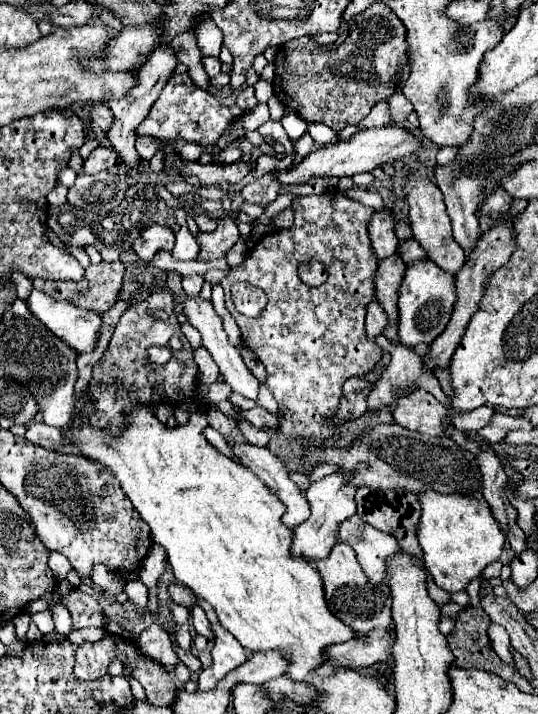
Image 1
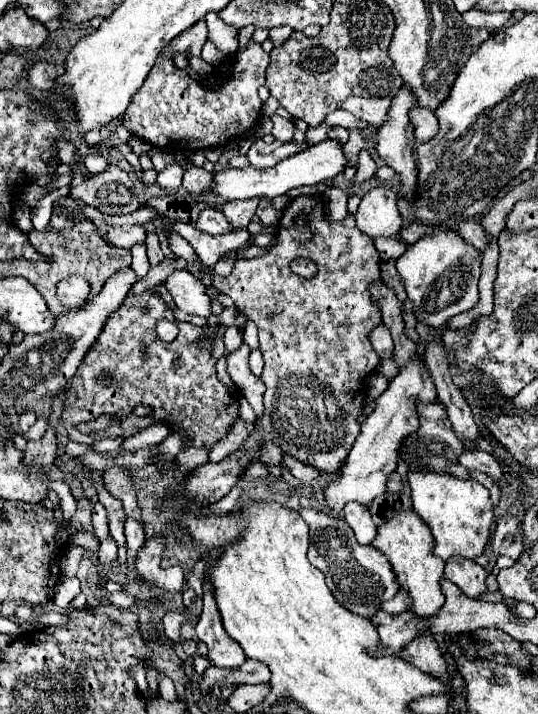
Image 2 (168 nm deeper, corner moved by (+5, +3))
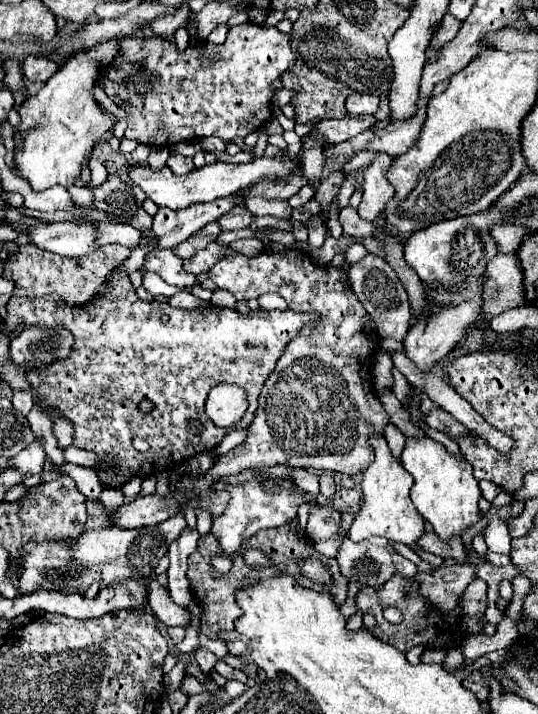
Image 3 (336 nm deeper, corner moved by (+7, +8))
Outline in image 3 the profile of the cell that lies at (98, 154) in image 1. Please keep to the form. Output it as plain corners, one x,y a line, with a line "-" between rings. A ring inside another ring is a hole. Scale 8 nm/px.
95,158
89,160
89,168
91,168
89,186
91,186
91,188
99,188
99,186
107,180
107,168
105,168
99,160
95,160

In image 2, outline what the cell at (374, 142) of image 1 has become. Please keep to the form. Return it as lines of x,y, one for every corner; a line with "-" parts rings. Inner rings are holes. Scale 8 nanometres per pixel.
327,139
323,143
317,143
305,151
299,151
287,159
283,159
281,163
277,163
271,169
257,169
257,167
245,167
245,169
223,169
219,173
215,173
213,177
213,187
211,193
221,195
227,201
233,199
251,199
251,197
279,197
285,195
289,189
295,187
303,187
303,185
317,185
321,181
331,181
333,177
337,177
339,173
343,173
343,169
349,165
345,153
343,153
343,145
339,141

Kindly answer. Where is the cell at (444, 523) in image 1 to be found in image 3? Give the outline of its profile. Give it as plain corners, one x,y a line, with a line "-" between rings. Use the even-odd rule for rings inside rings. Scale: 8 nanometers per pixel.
405,438
401,462
415,480
411,488
411,500
417,512
433,524
433,530
439,534
439,538
449,540
451,536
461,536
467,526
479,520
477,504
481,498
481,490
467,460
455,458
443,444
431,438

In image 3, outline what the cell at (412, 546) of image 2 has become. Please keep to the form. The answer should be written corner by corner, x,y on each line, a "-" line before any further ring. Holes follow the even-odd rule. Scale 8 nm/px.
383,434
371,436
369,444
375,452
373,464
363,472
363,506
361,512
355,516
353,526
349,530
349,538
353,542
361,542
371,536
383,536
393,542
403,542
407,546
417,546
417,540
425,532
425,520
417,510
413,510
413,502
409,498
409,490
413,486
411,474
403,468
399,460
391,456
387,440

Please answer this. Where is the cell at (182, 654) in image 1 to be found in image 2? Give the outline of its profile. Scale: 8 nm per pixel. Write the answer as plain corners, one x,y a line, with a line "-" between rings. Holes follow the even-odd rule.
201,597
197,599
197,603
199,603
199,607
195,607
195,609
189,607
187,615
181,615
181,613
167,613
167,615
165,615
165,619
163,619
163,627
165,627
165,635
167,635
169,643
173,643
173,645
179,643
179,637
181,637
181,633
179,633
181,623
199,617
199,611
201,611

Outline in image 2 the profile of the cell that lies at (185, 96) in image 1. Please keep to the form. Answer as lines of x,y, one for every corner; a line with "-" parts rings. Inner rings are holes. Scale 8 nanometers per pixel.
249,43
245,51
237,51
229,65
235,65
235,75
223,75
217,83
197,83
185,69
179,69
171,59
157,59
143,87
133,97
125,111
123,125
135,137
171,151
191,153
207,147
229,143
233,137
241,137
251,131
261,117
261,99
257,89
265,83
265,69
269,55
257,43

